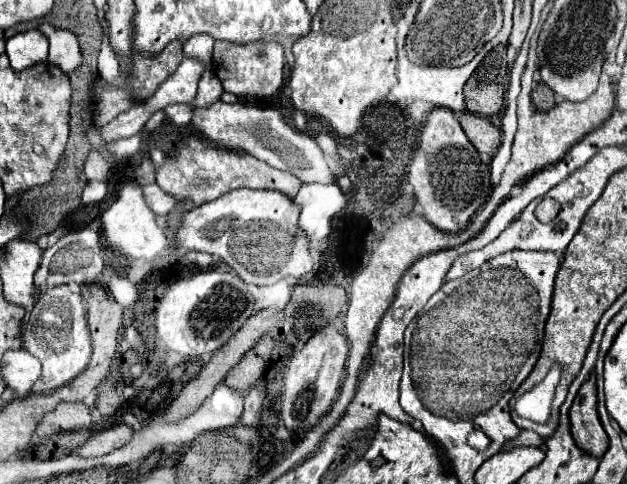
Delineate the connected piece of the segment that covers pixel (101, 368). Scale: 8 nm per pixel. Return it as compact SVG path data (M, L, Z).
M85 284L85 286L81 286L81 292L83 292L83 296L85 296L85 300L89 304L87 322L89 322L91 340L93 340L93 356L91 356L89 368L85 368L85 372L81 376L77 376L77 380L73 380L67 386L57 388L57 392L53 392L57 396L61 396L59 402L63 402L63 400L83 400L89 392L93 392L101 384L101 380L107 376L111 360L113 360L113 354L115 354L115 348L117 348L117 330L121 326L123 308L113 300L113 296L105 288L97 288L93 284Z

